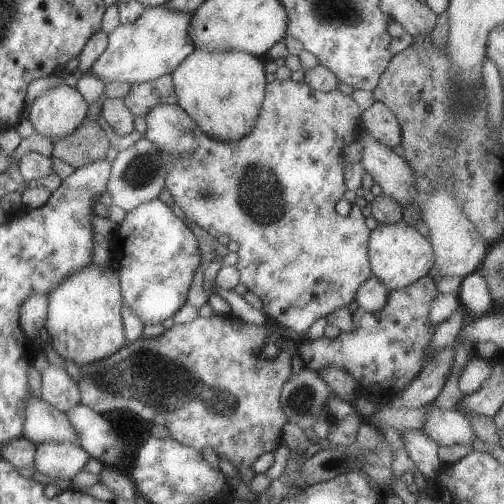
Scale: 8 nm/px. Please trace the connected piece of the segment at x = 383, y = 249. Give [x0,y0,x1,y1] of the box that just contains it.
[368,218,434,291]

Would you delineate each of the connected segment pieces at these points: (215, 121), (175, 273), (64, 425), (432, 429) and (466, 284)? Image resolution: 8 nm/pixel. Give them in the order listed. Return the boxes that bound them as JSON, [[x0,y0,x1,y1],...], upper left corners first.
[[172,49,266,142],[111,200,202,324],[23,396,79,445],[423,403,478,446],[458,270,494,316]]

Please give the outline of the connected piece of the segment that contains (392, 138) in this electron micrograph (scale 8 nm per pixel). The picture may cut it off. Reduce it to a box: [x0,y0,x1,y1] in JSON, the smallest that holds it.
[361,101,402,148]

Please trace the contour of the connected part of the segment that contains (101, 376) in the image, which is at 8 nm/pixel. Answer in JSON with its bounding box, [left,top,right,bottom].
[77,313,299,469]

